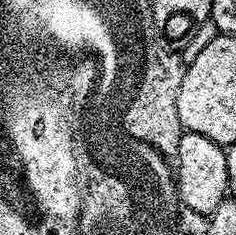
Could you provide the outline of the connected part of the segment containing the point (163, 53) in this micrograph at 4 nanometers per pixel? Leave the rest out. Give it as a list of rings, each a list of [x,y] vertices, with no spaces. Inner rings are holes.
[[[148,20],[143,23],[142,37],[144,45],[144,65],[139,76],[139,85],[132,103],[125,105],[122,111],[122,125],[126,133],[137,140],[144,141],[157,150],[165,159],[175,160],[178,156],[178,144],[186,133],[178,120],[178,88],[182,88],[184,64],[179,53],[168,47],[163,38],[161,27]]]

